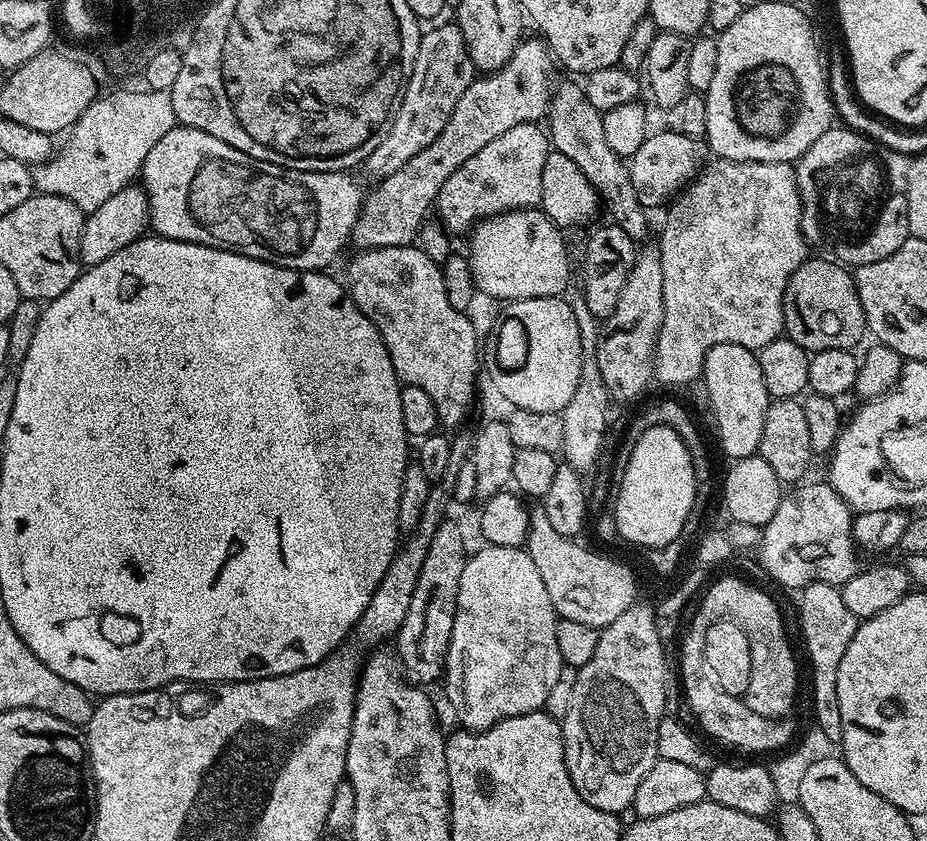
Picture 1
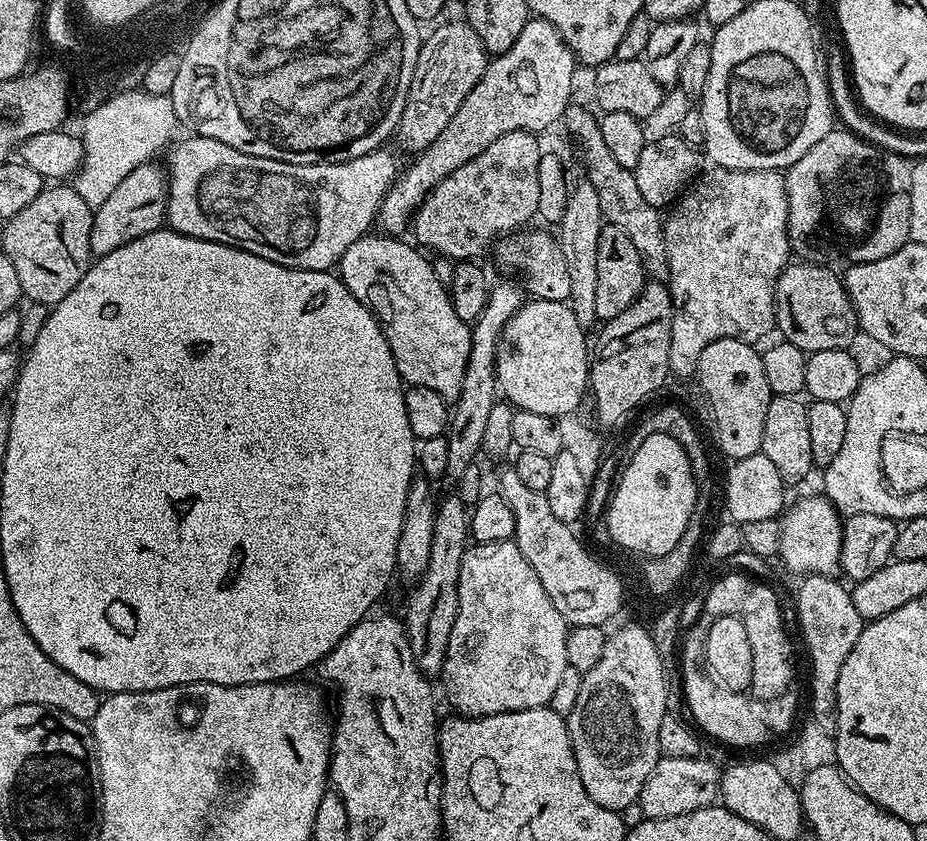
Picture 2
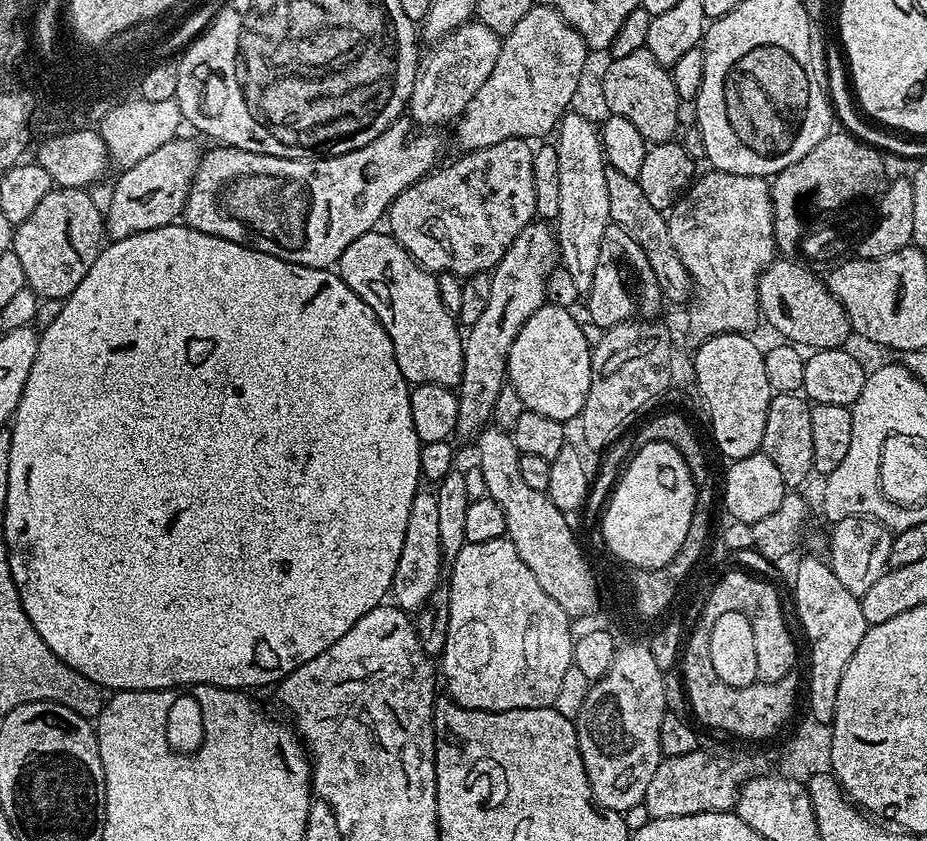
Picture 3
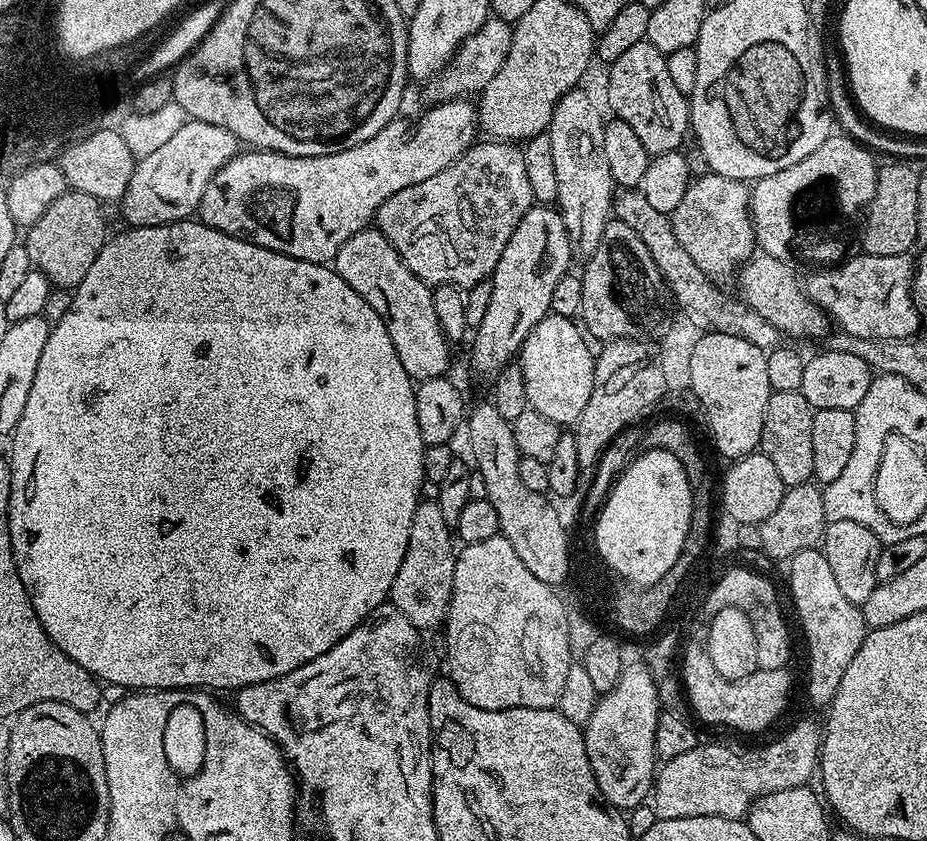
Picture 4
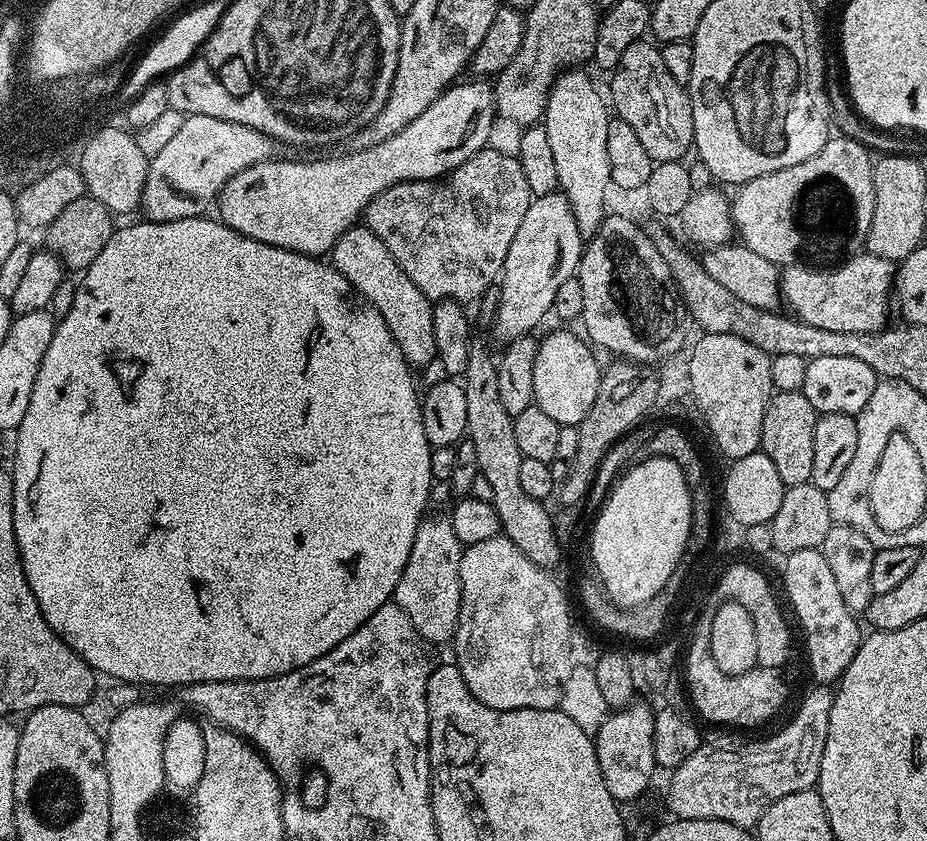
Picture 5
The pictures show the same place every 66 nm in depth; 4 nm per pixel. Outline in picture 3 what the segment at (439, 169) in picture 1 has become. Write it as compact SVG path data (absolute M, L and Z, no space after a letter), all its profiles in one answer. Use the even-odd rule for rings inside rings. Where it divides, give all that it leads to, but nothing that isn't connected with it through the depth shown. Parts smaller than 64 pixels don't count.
M543 2L537 3L522 19L518 26L510 30L500 42L498 62L490 78L478 89L478 94L470 98L466 110L455 121L456 144L461 153L473 152L486 146L494 146L507 140L531 141L532 136L544 136L559 125L561 116L573 107L572 99L580 88L580 79L584 76L584 67L588 64L590 49L587 42L562 18L562 14L553 8L547 8Z

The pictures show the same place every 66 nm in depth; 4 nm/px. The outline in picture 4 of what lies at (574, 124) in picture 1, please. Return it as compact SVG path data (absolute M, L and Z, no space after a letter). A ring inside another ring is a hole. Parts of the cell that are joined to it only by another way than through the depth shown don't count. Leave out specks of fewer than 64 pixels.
M620 190L614 196L614 216L615 219L626 222L638 238L642 238L646 250L650 250L650 258L654 258L654 266L662 274L662 278L668 284L668 291L675 307L685 311L688 316L695 320L696 324L708 328L711 332L718 334L730 334L734 338L746 338L746 342L754 342L754 346L771 350L781 343L782 334L766 318L759 314L754 314L754 310L747 306L735 304L734 301L728 300L728 296L719 288L717 281L713 277L707 276L682 250L682 242L674 234L674 226L670 219L669 213L654 210L650 202L638 190Z

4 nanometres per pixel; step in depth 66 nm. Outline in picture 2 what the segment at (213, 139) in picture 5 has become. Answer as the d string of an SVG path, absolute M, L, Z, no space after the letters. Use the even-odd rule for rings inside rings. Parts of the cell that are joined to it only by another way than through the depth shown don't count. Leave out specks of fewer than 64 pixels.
M149 162L138 166L98 206L92 213L92 229L90 230L90 246L93 257L99 258L118 250L118 246L126 246L126 242L134 242L134 238L142 238L146 234L156 232L165 227L168 211L168 190L166 176L163 171L155 168L155 163Z

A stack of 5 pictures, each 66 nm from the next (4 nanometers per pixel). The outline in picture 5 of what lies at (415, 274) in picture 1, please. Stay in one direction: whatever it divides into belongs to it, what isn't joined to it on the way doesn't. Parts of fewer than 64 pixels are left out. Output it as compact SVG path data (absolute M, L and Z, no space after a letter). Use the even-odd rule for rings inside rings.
M354 226L350 230L346 230L340 235L338 242L331 250L330 263L336 271L352 283L353 288L368 303L375 306L378 314L382 314L386 326L390 326L390 334L394 334L394 342L398 342L398 350L402 350L409 365L428 364L436 360L434 318L432 317L433 301L429 300L426 294L422 294L422 290L418 290L418 286L414 286L414 282L410 282L410 278L406 278L402 266L398 266L398 262L394 262L390 250L386 250L386 246L382 242L382 238L378 238L378 234L374 234L372 229L367 226Z

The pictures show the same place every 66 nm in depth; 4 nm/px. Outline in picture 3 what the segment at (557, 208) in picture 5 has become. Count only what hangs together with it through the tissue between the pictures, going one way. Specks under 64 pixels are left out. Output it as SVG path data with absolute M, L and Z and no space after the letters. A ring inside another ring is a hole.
M533 222L525 226L514 238L504 257L497 262L490 275L490 300L486 310L467 329L463 337L464 365L458 385L458 422L455 435L475 441L492 420L494 402L506 387L508 355L518 330L546 302L548 278L558 267L558 249L555 231L547 223Z

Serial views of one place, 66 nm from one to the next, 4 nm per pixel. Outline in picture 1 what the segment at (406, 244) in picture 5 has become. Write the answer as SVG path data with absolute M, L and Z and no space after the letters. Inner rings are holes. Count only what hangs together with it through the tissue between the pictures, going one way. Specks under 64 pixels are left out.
M539 123L519 124L506 130L506 134L498 134L494 142L486 142L486 146L482 146L482 150L474 154L474 158L462 162L462 166L458 166L458 170L454 170L450 178L446 178L442 190L436 195L434 205L435 215L440 215L439 223L449 233L457 234L456 232L464 231L467 233L481 220L497 216L499 212L512 212L516 208L526 209L539 205L542 198L542 166L546 166L549 151L550 141L547 131Z

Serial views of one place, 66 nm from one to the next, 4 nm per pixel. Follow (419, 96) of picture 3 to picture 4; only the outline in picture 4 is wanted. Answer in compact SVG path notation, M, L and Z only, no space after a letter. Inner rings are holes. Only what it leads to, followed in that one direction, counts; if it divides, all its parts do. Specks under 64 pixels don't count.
M489 18L477 32L470 34L470 38L466 38L466 42L462 42L462 46L456 49L448 65L423 85L427 103L446 104L450 100L472 98L483 92L490 78L494 78L494 74L502 70L502 62L506 62L506 54L512 41L512 30L513 25L509 21Z

